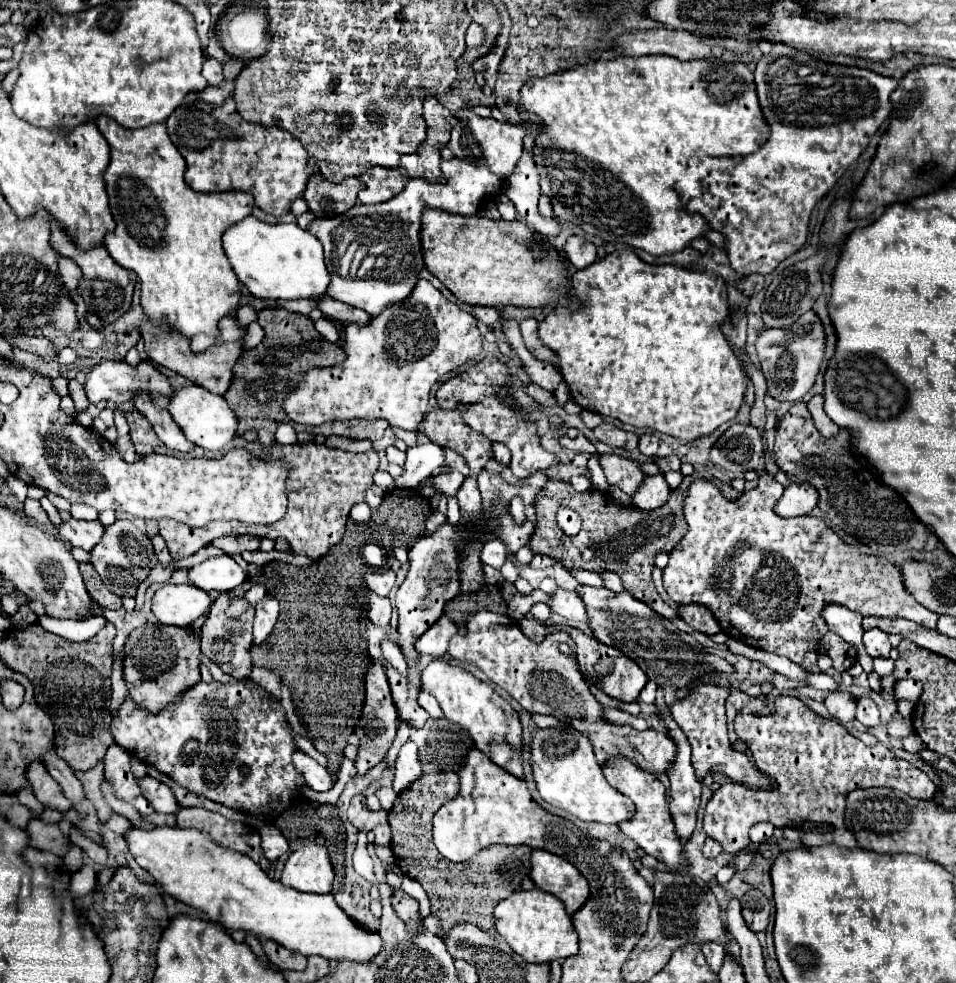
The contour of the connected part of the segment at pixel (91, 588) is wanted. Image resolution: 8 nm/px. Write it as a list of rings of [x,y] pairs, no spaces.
[[[84,562],[80,564],[80,572],[82,572],[82,578],[86,582],[86,590],[88,594],[94,598],[96,604],[100,606],[122,606],[122,598],[118,598],[116,594],[112,594],[100,580],[98,572],[94,570],[94,566],[90,562]]]

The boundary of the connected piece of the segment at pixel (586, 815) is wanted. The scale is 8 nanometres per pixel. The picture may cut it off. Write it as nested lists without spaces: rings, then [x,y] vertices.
[[[544,728],[534,734],[530,748],[534,780],[540,796],[548,804],[570,812],[582,822],[620,824],[634,816],[634,802],[612,788],[602,776],[602,766],[596,762],[590,740],[586,740],[582,732],[574,732],[574,728]]]

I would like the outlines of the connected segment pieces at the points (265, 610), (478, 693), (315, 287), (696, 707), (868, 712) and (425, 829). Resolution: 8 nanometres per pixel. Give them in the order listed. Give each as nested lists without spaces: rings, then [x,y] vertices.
[[[264,596],[256,604],[256,618],[254,618],[254,642],[264,642],[276,624],[278,618],[278,602],[274,598]]]
[[[432,660],[422,670],[422,690],[430,692],[440,708],[444,718],[454,720],[470,732],[474,746],[482,750],[494,764],[514,774],[516,778],[524,778],[524,758],[522,758],[522,722],[518,712],[506,702],[496,690],[492,690],[486,682],[480,682],[472,674],[464,672],[458,666],[452,666],[444,660]]]
[[[254,216],[234,224],[224,234],[224,252],[234,268],[238,280],[256,298],[274,300],[300,300],[322,298],[330,286],[330,274],[324,262],[324,248],[318,238],[302,230],[296,222],[266,224]]]
[[[698,686],[688,698],[672,706],[672,716],[682,728],[682,732],[688,736],[688,742],[692,746],[692,766],[696,770],[696,776],[698,780],[702,780],[708,770],[714,770],[714,772],[724,772],[738,784],[746,784],[752,788],[768,786],[770,780],[764,774],[760,774],[758,768],[750,764],[750,760],[744,754],[736,752],[728,742],[728,728],[726,728],[726,714],[724,714],[724,700],[728,694],[730,694],[728,688]]]
[[[858,698],[856,720],[862,722],[866,728],[874,728],[880,724],[880,710],[872,698]]]
[[[438,772],[420,776],[404,792],[400,792],[388,814],[388,822],[392,828],[390,846],[400,870],[424,886],[432,902],[432,914],[438,916],[446,928],[450,928],[454,922],[472,922],[482,930],[494,934],[494,906],[500,900],[508,898],[516,890],[516,886],[520,886],[524,876],[530,874],[532,848],[488,846],[486,866],[476,860],[456,864],[442,858],[432,842],[432,816],[440,806],[458,796],[458,788],[460,780],[456,772]]]

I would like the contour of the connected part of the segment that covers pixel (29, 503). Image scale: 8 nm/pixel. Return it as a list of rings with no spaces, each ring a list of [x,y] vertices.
[[[28,498],[28,500],[24,502],[24,516],[26,516],[30,522],[38,524],[38,526],[54,526],[54,524],[50,522],[48,514],[42,510],[42,506],[40,506],[38,500],[30,500],[30,498]]]

